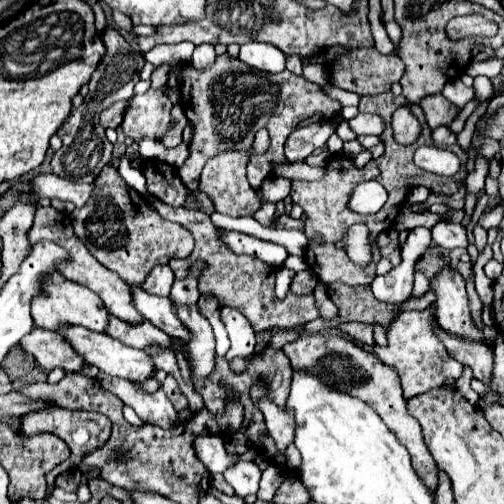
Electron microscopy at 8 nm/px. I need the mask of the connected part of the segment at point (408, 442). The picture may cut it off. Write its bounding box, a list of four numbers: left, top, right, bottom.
[283,334,437,490]

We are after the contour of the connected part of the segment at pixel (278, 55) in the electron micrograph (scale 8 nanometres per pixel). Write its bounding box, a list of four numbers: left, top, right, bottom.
[239,42,285,72]

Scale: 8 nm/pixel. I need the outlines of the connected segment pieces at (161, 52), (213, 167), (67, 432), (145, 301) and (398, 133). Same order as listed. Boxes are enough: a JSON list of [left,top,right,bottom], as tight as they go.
[[145,42,195,66],[197,130,269,218],[19,406,111,484],[131,286,189,340],[391,106,421,144]]

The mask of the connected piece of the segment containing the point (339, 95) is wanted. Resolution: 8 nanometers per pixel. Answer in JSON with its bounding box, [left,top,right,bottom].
[329,86,361,106]

